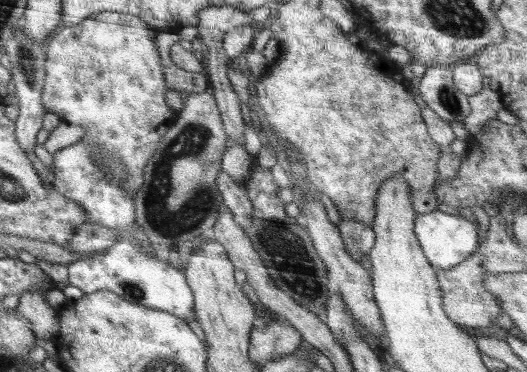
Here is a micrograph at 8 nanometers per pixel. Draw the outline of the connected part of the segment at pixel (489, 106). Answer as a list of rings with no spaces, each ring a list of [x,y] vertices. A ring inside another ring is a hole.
[[[484,76],[484,88],[478,94],[468,96],[471,111],[462,124],[470,135],[484,132],[487,122],[496,118],[498,110],[504,107],[500,92],[490,89],[490,83],[491,79]]]

